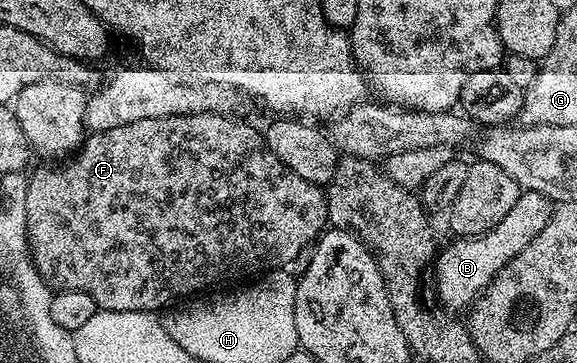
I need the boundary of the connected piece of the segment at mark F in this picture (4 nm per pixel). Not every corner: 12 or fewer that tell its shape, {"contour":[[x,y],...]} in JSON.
{"contour":[[227,113],[28,182],[57,291],[160,312],[291,267],[325,191]]}

